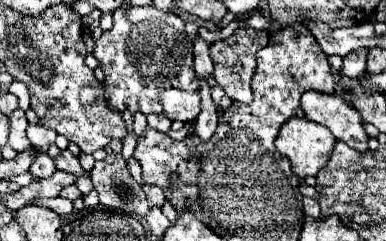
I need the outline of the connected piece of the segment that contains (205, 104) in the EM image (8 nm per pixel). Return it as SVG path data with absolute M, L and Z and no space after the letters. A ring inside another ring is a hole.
M204 83L204 87L198 89L200 97L202 97L202 111L194 121L194 135L202 141L208 141L218 125L218 117L216 117L216 103L210 97L210 87L208 83Z

